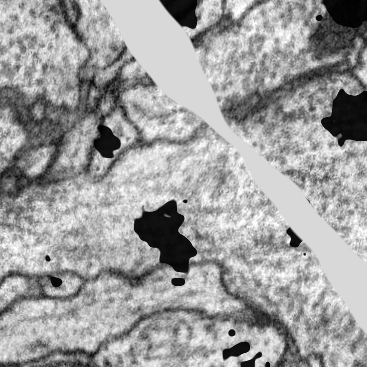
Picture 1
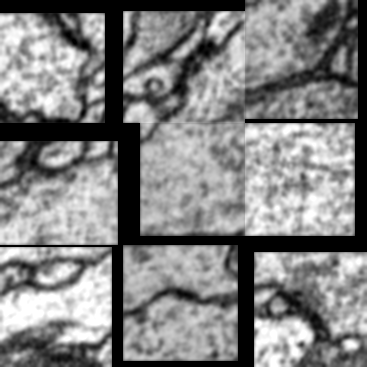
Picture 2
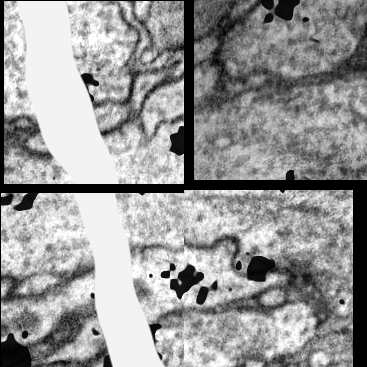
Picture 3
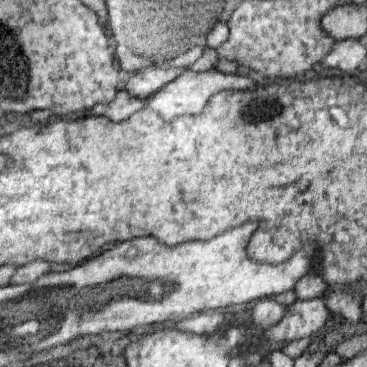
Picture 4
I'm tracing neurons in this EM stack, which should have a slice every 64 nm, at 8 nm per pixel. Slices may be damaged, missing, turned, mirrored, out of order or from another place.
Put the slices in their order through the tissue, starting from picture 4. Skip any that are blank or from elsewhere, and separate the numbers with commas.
4, 3, 2, 1

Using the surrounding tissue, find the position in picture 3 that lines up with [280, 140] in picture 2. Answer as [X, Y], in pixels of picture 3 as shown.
[319, 137]

